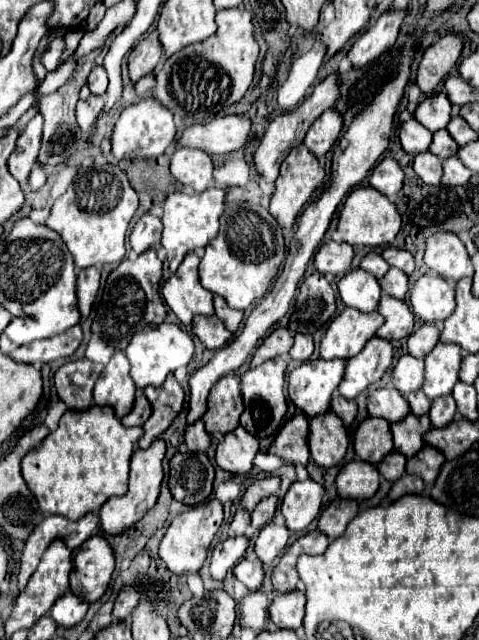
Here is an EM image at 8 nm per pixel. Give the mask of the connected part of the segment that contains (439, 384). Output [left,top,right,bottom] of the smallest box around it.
[422,343,462,399]

